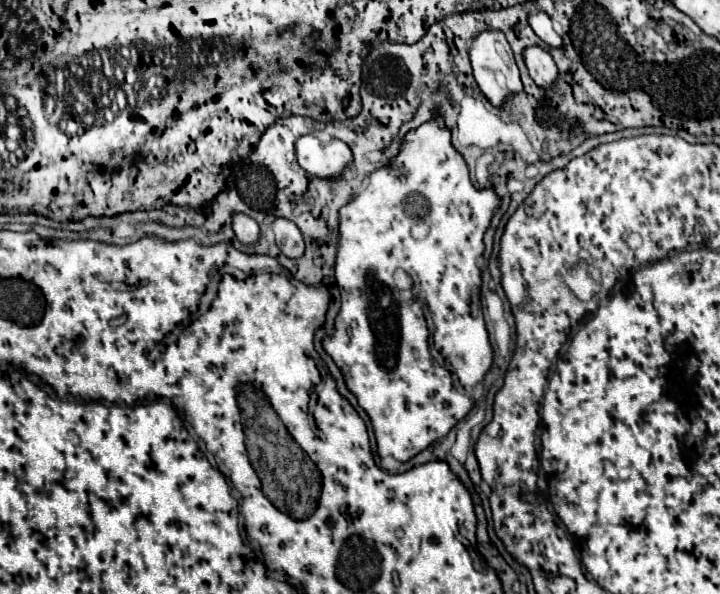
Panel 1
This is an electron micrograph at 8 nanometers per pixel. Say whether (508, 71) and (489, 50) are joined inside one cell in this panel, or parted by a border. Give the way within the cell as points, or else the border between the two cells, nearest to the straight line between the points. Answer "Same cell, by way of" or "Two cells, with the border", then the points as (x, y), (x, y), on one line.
Same cell, by way of (499, 62)

